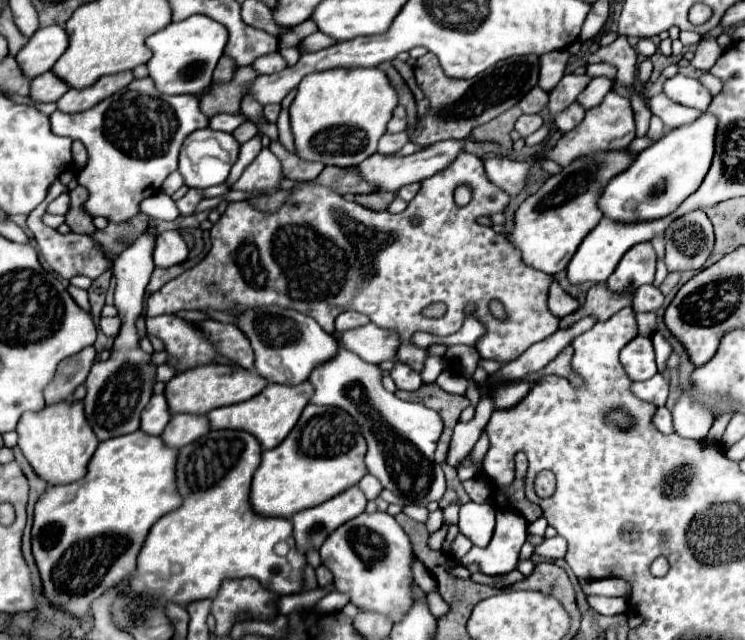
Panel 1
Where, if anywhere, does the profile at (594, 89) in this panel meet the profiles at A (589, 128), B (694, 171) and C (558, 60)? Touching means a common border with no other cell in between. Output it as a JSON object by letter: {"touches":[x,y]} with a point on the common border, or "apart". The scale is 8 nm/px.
{"A":{"touches":[601,100]},"B":"apart","C":"apart"}

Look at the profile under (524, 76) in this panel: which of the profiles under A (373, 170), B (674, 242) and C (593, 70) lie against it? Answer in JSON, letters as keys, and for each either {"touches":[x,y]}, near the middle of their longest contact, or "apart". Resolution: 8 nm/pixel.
{"A":{"touches":[446,139]},"B":"apart","C":"apart"}

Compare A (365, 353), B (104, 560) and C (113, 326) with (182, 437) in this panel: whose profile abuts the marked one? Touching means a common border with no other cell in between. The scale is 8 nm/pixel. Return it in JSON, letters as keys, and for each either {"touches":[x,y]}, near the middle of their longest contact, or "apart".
{"A":"apart","B":{"touches":[167,444]},"C":"apart"}

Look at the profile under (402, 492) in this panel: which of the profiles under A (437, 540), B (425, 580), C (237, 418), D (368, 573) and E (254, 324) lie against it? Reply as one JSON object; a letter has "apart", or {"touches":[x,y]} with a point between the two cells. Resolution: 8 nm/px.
{"A":"apart","B":"apart","C":{"touches":[313,390]},"D":"apart","E":{"touches":[325,361]}}

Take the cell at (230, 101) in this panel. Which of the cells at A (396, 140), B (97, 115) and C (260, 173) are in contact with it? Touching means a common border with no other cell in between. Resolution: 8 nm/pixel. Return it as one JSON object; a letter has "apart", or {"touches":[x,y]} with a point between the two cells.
{"A":"apart","B":{"touches":[201,109]},"C":"apart"}

